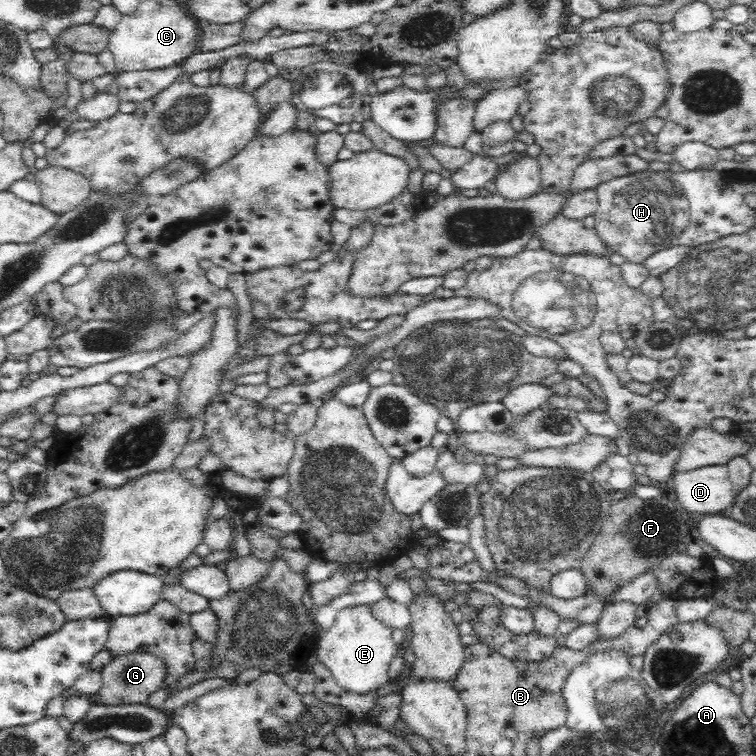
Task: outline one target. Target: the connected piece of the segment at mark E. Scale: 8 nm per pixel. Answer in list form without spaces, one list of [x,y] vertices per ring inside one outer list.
[[[355,604],[340,609],[331,625],[317,642],[318,660],[326,665],[345,691],[369,693],[392,681],[388,668],[399,649],[393,642],[392,629],[374,617],[372,604]]]

